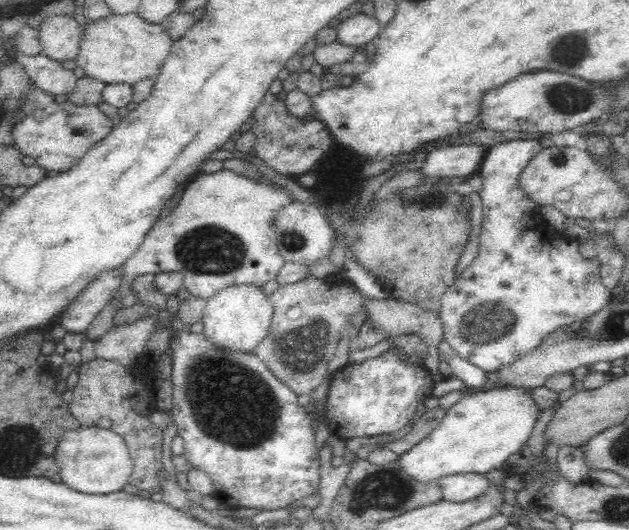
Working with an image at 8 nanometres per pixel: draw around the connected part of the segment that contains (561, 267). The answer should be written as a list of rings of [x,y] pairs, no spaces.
[[[524,139],[500,143],[498,146],[490,147],[487,150],[479,169],[479,174],[483,178],[481,198],[484,218],[481,223],[477,255],[469,266],[463,270],[461,275],[456,280],[453,280],[452,286],[448,286],[448,288],[446,288],[445,294],[442,294],[442,298],[440,298],[440,310],[438,313],[444,327],[443,338],[445,342],[455,351],[455,353],[458,353],[468,362],[471,362],[474,366],[477,366],[488,373],[500,370],[502,366],[508,366],[510,362],[514,362],[514,360],[516,360],[518,356],[522,356],[522,354],[528,354],[537,350],[543,342],[542,338],[546,338],[546,334],[550,334],[550,332],[554,332],[554,330],[562,328],[562,326],[570,326],[574,320],[586,320],[589,316],[596,314],[596,312],[600,312],[604,306],[608,305],[612,301],[610,297],[610,290],[602,284],[600,278],[600,262],[595,258],[583,258],[578,251],[578,247],[581,243],[575,238],[572,238],[572,236],[568,236],[566,228],[564,230],[556,230],[557,233],[555,236],[543,236],[541,232],[544,230],[544,226],[546,226],[546,221],[544,218],[540,218],[540,214],[538,214],[540,213],[540,210],[536,203],[534,203],[534,201],[530,201],[530,198],[525,195],[525,192],[517,183],[522,169],[542,149],[543,147],[540,145],[538,140]]]

